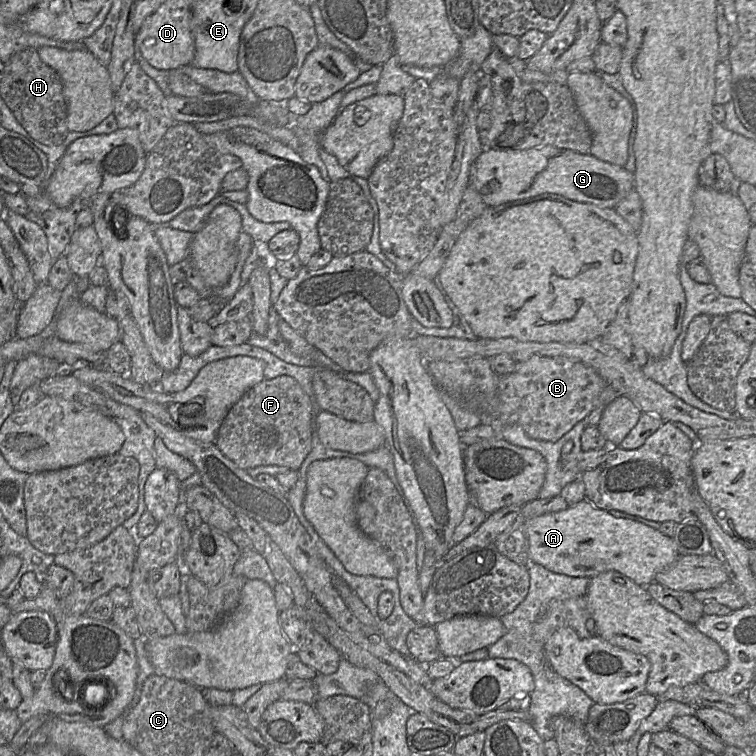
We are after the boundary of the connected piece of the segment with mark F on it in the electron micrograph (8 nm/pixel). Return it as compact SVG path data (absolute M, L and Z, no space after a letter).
M290 376L266 380L248 390L230 409L215 440L219 450L239 468L285 466L297 471L312 450L314 407L309 396Z

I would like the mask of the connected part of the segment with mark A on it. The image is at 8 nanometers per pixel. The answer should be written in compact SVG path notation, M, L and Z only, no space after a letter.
M588 500L528 519L525 534L529 560L551 572L574 577L592 578L602 572L617 571L636 584L646 586L680 556L674 540L658 529L614 517Z

